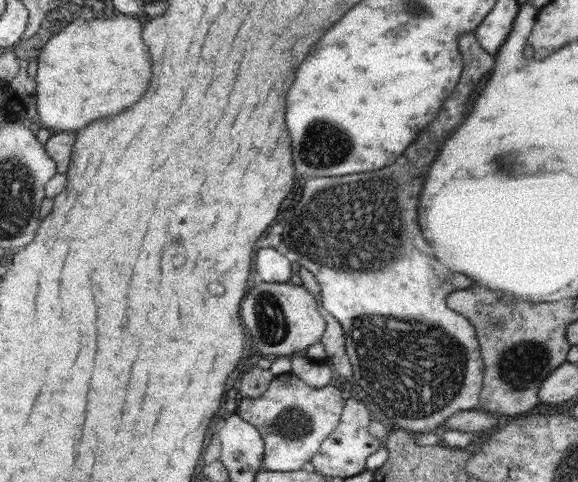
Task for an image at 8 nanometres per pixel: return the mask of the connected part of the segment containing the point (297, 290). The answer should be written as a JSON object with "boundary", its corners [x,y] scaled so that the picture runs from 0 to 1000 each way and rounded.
{"boundary":[[[450,587],[429,608],[429,620],[422,620],[422,670],[429,670],[433,699],[439,703],[439,716],[450,724],[450,737],[502,739],[512,728],[533,724],[555,707],[564,687],[564,664],[550,645],[550,629],[543,612],[526,593],[509,587]]]}

